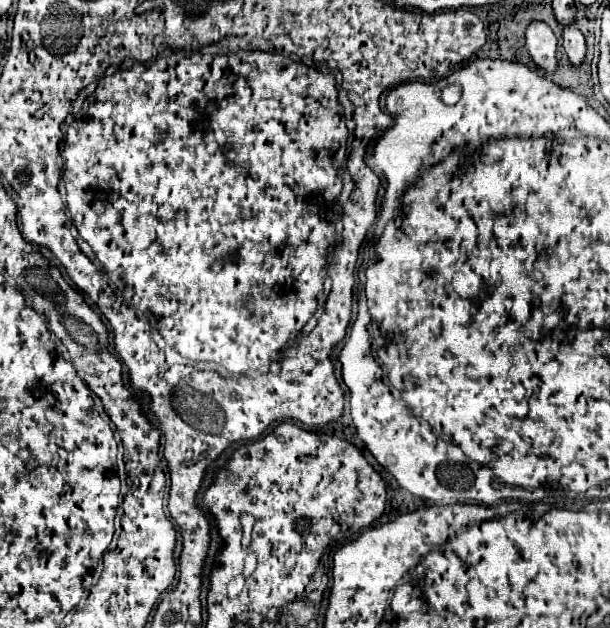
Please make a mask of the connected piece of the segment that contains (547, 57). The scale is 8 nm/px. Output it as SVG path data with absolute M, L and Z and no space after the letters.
M532 22L526 30L526 50L532 62L544 68L548 74L558 70L556 36L544 22Z

